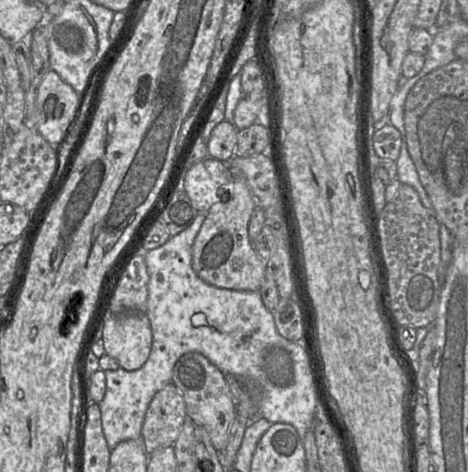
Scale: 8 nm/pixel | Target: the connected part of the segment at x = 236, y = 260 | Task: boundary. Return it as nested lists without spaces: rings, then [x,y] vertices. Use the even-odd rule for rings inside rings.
[[[235,177],[232,195],[227,201],[213,204],[207,212],[192,245],[192,268],[205,282],[220,288],[259,291],[266,276],[266,262],[253,248],[248,223],[257,206],[242,177]]]

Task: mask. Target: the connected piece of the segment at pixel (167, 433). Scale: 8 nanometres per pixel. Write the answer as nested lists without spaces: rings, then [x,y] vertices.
[[[171,382],[155,394],[146,411],[141,431],[146,453],[150,455],[158,448],[173,446],[186,418],[185,400],[176,385]]]

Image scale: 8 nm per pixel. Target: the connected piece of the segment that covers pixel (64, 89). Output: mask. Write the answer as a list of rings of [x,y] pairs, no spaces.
[[[50,69],[37,87],[38,133],[52,146],[65,139],[80,110],[78,93]]]

